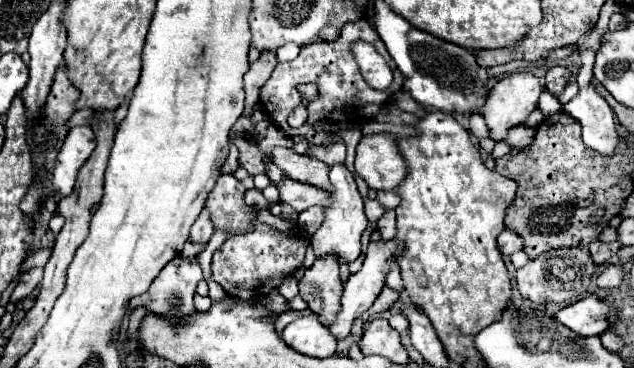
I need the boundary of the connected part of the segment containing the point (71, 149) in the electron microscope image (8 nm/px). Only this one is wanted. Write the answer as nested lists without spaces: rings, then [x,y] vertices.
[[[74,126],[66,144],[58,154],[58,168],[54,170],[54,184],[58,184],[58,194],[44,202],[44,208],[52,214],[62,196],[68,196],[74,188],[78,168],[86,162],[86,156],[94,150],[94,132],[90,126]]]

